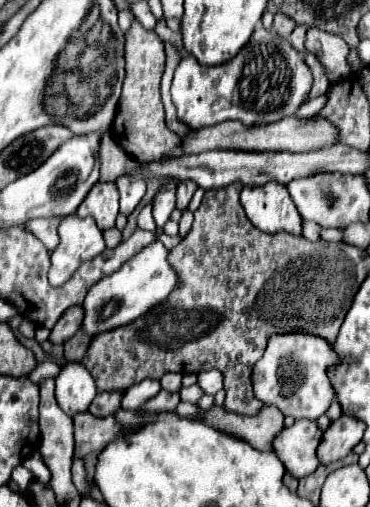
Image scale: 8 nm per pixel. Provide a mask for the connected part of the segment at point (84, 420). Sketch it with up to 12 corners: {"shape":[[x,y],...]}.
{"shape":[[74,416],[76,456],[102,452],[122,432],[114,416]]}

